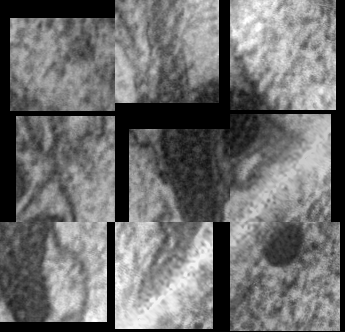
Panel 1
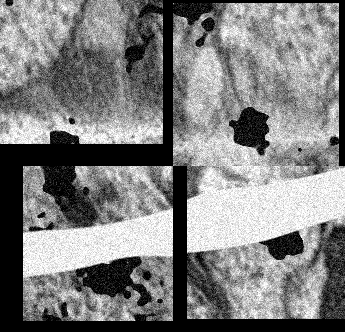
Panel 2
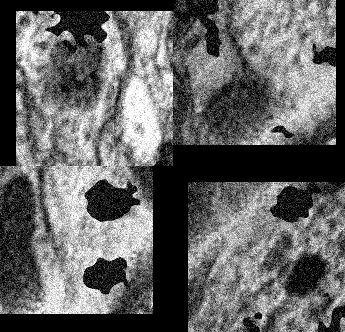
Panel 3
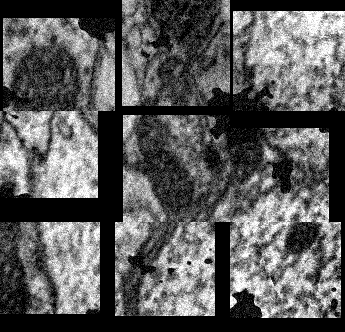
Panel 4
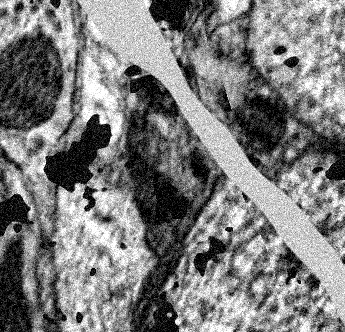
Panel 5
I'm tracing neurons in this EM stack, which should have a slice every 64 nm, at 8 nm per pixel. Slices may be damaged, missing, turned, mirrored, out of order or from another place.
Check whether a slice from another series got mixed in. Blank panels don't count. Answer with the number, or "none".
none

